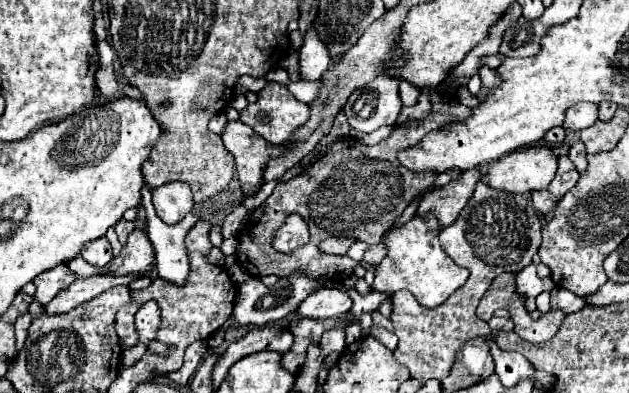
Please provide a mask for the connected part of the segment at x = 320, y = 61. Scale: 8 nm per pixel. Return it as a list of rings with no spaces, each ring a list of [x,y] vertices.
[[[312,25],[306,33],[304,45],[300,49],[300,59],[298,59],[300,79],[302,81],[318,81],[320,75],[330,65],[332,65],[332,59],[326,51],[326,43],[318,39],[318,33],[314,31],[314,25]]]

